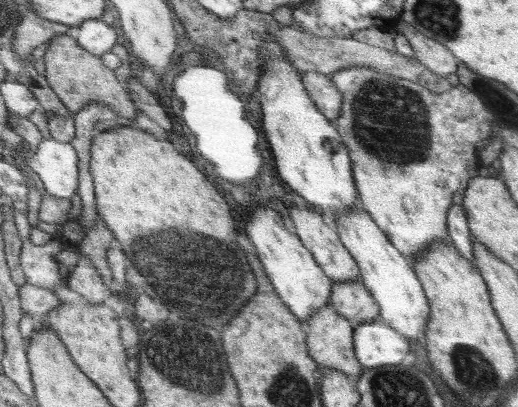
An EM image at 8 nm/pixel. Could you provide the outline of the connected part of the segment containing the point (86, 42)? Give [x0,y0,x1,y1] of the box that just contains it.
[72,18,119,56]

